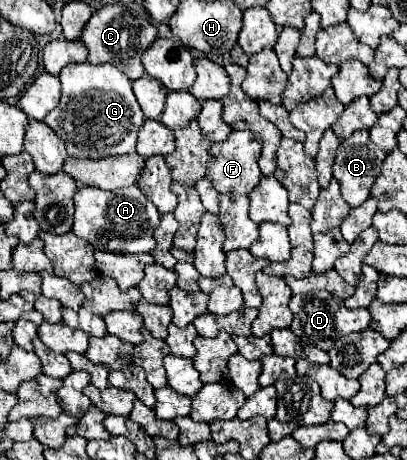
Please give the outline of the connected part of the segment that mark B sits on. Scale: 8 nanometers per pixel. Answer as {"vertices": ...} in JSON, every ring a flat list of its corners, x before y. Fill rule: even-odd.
{"vertices":[[355,131,341,141,333,165,333,177,339,181,349,207,359,207,371,195,371,187,381,173,385,157,387,153,371,145,367,131]]}

